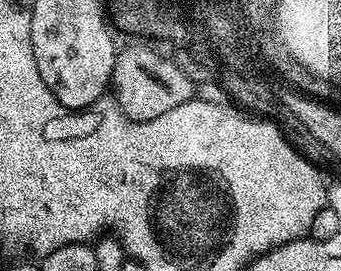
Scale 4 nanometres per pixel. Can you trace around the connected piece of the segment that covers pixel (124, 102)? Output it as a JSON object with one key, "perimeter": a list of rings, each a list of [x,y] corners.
{"perimeter":[[[125,45],[116,50],[113,58],[113,74],[111,76],[111,97],[115,102],[116,108],[130,121],[150,121],[163,115],[167,111],[171,111],[171,107],[175,107],[179,103],[187,103],[193,100],[189,96],[189,83],[185,81],[178,73],[178,66],[172,60],[164,61],[159,54],[153,49],[148,49],[145,45]]]}

